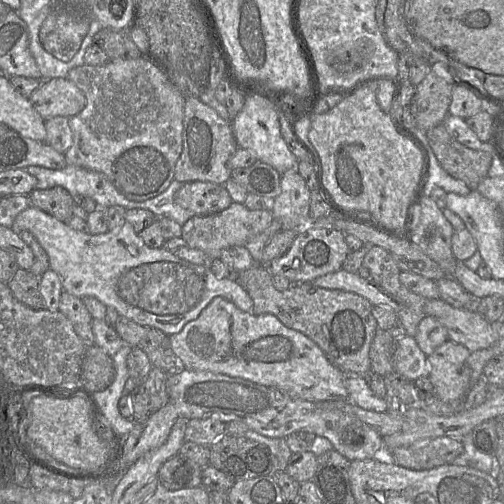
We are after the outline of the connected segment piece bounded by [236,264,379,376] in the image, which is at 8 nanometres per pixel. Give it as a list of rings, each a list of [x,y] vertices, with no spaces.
[[[260,264],[238,274],[236,282],[252,298],[254,314],[272,314],[286,327],[310,338],[345,376],[363,376],[371,370],[369,350],[379,328],[367,299],[353,292],[317,287],[312,282],[292,284],[280,291],[274,287],[272,277],[268,267]]]

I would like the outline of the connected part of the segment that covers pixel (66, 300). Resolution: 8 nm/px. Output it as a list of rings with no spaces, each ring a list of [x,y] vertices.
[[[63,290],[60,297],[59,311],[69,319],[76,334],[86,347],[95,345],[95,335],[92,330],[93,317],[81,298]]]

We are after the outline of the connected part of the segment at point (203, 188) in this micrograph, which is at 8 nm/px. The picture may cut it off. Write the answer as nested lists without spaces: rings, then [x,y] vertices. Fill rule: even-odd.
[[[204,181],[182,184],[174,195],[174,201],[198,216],[221,212],[233,202],[224,185]]]

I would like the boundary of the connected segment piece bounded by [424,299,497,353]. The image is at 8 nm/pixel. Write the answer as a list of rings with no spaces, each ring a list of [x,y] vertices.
[[[426,299],[424,315],[437,318],[447,329],[449,339],[465,346],[471,353],[489,348],[497,341],[497,334],[492,324],[475,309],[455,308],[441,299]]]

